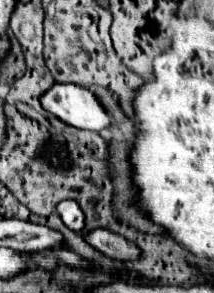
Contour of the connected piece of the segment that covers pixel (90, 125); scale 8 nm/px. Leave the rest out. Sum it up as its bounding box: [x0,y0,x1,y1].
[42,84,112,132]

